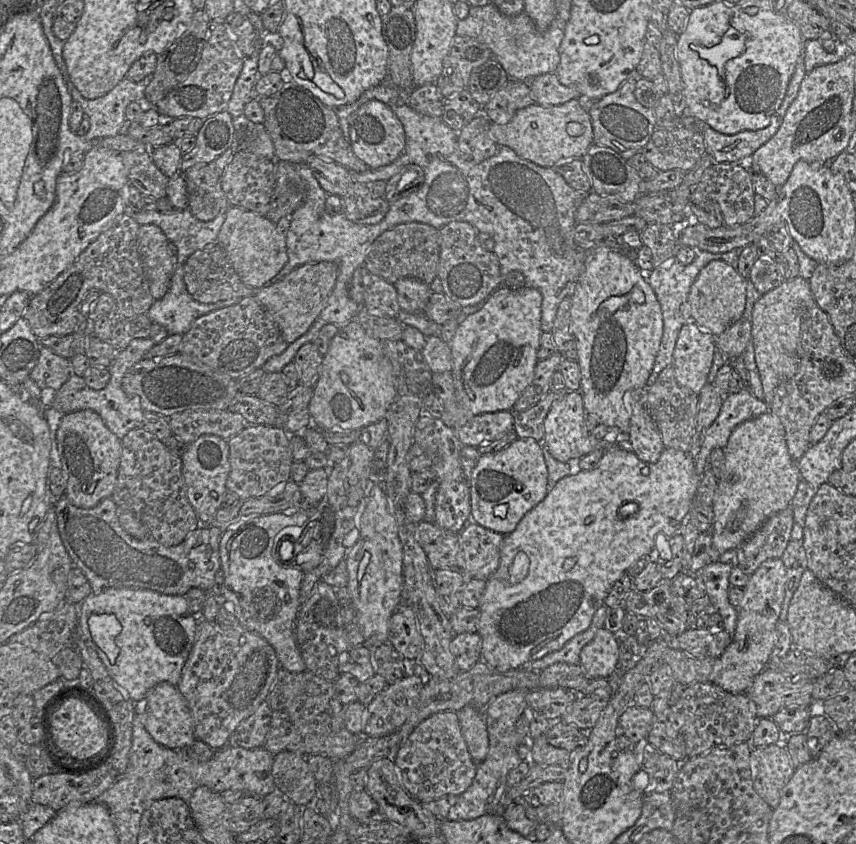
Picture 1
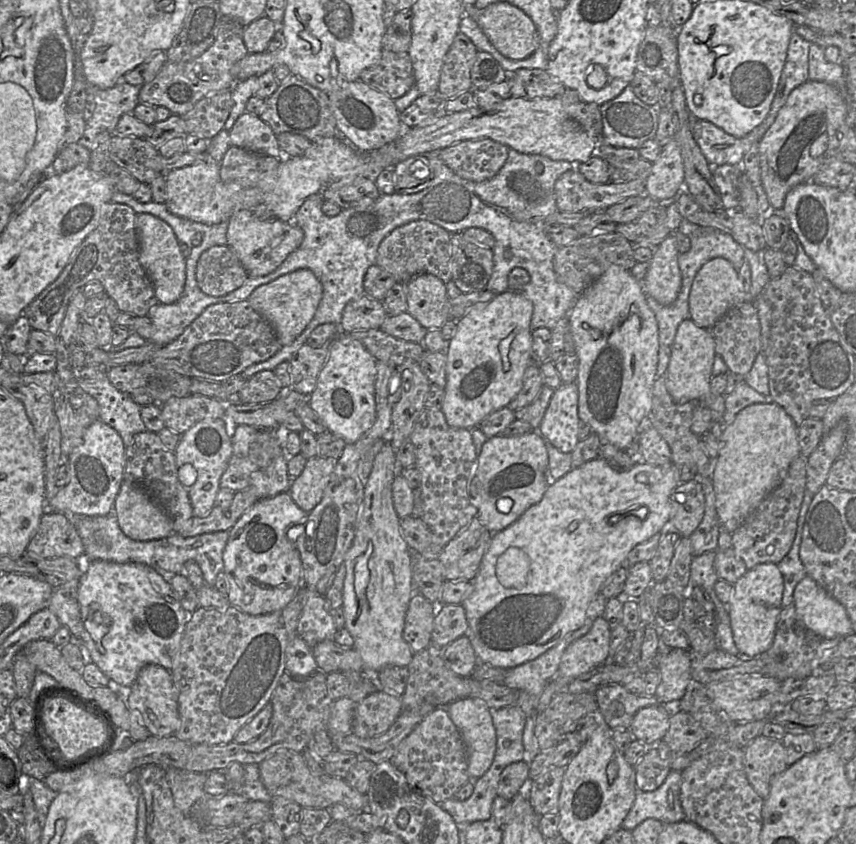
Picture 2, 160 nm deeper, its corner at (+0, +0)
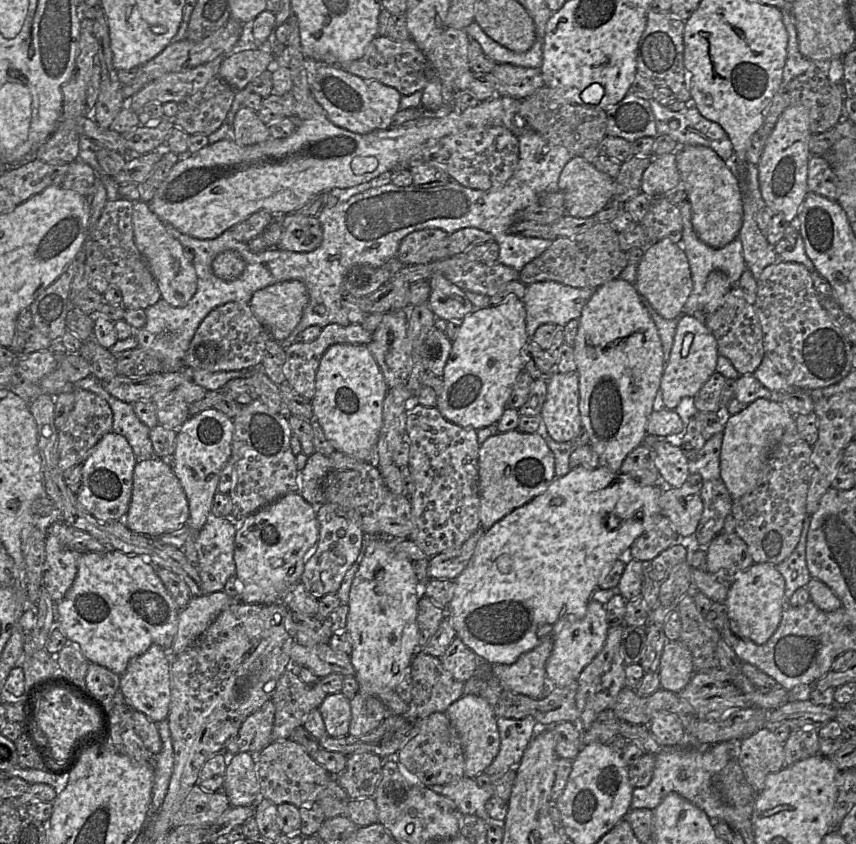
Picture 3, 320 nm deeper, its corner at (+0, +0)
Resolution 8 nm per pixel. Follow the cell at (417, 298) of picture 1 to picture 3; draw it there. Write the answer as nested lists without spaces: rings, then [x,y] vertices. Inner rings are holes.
[[[434,275],[428,281],[431,287],[428,304],[437,317],[462,320],[472,313],[474,306],[457,285],[442,275]]]

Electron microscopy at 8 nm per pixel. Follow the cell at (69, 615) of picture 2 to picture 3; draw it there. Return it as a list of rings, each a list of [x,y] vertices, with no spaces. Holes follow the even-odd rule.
[[[54,534],[46,539],[46,560],[43,572],[43,587],[57,603],[72,586],[78,570],[81,553],[67,549]]]

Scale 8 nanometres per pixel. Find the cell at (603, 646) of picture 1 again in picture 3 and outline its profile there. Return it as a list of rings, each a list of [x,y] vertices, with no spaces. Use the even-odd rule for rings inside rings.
[[[590,599],[585,617],[573,623],[564,623],[553,637],[553,649],[546,663],[549,683],[553,687],[566,687],[576,682],[583,669],[604,647],[609,628],[605,605]]]

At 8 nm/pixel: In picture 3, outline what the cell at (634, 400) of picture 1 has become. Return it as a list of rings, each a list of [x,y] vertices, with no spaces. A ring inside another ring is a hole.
[[[659,439],[652,449],[655,452],[654,463],[660,473],[661,483],[667,483],[673,488],[681,487],[690,475],[690,457],[683,447]]]

